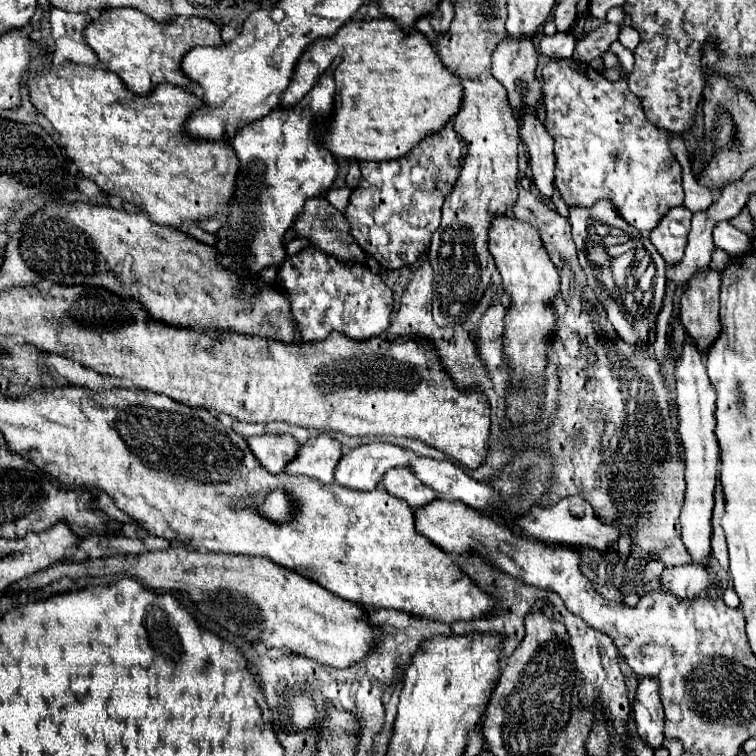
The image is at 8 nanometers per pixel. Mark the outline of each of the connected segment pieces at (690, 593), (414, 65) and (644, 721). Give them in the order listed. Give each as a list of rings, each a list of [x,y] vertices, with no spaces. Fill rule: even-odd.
[[[694,564],[674,566],[666,568],[660,584],[664,590],[672,592],[674,596],[680,596],[682,600],[692,600],[712,588],[716,584],[714,578],[710,578],[710,572],[706,568],[696,568]]]
[[[388,18],[382,20],[352,20],[350,24],[342,26],[332,38],[314,40],[304,54],[300,56],[290,86],[280,96],[282,108],[292,108],[302,100],[302,96],[314,86],[314,78],[322,76],[324,70],[339,56],[342,62],[334,70],[336,80],[336,94],[334,94],[334,110],[332,118],[324,124],[316,124],[316,136],[322,146],[332,152],[334,156],[342,156],[348,160],[394,160],[408,154],[420,140],[434,130],[438,132],[442,124],[446,124],[460,108],[460,84],[456,84],[456,76],[440,64],[432,44],[420,32],[412,32],[404,36],[402,28]]]
[[[654,676],[640,678],[636,698],[632,704],[632,718],[636,734],[652,748],[662,746],[664,740],[664,712],[660,702],[660,682]]]

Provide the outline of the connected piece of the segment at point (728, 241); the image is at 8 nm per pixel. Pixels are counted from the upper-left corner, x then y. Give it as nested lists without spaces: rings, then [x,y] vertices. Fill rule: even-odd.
[[[730,222],[716,224],[714,228],[714,244],[722,250],[726,250],[732,258],[746,256],[752,252],[752,236],[746,232],[740,232]]]

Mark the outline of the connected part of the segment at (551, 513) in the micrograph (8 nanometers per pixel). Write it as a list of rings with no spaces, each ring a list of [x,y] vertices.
[[[568,496],[560,500],[554,506],[540,506],[532,508],[526,516],[518,520],[520,528],[532,534],[538,540],[544,540],[546,544],[568,544],[568,546],[590,546],[600,552],[604,552],[608,546],[616,544],[622,536],[620,528],[614,524],[604,524],[595,514],[592,514],[592,506],[584,502],[582,496]]]

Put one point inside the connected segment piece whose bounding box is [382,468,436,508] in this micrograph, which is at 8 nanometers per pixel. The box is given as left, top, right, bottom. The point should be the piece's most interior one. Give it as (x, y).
(399, 482)

